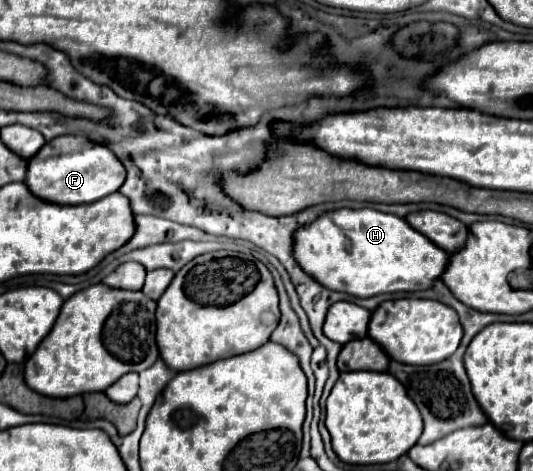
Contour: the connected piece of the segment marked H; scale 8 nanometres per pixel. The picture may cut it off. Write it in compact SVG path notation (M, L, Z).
M342 208L322 214L296 232L294 258L322 286L370 298L386 292L428 290L444 274L450 256L400 216L370 208Z

